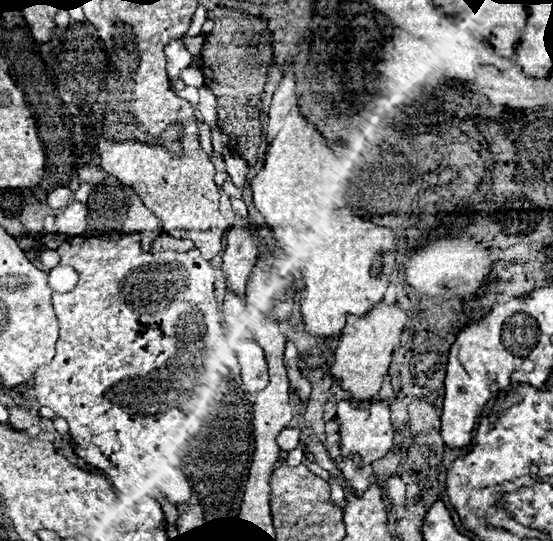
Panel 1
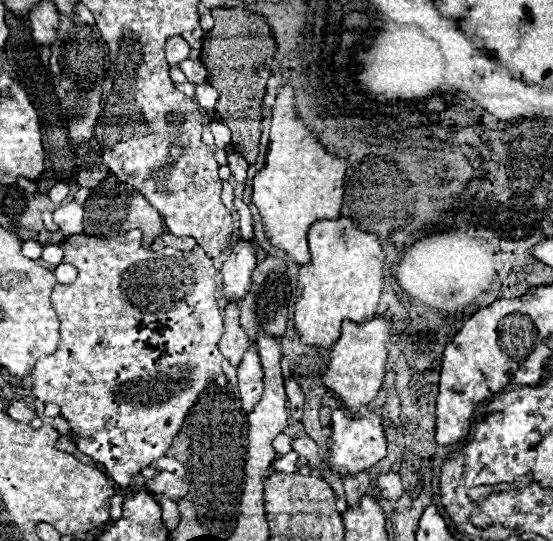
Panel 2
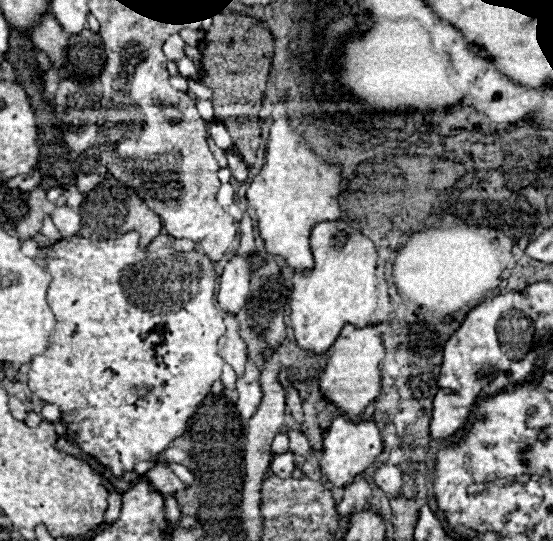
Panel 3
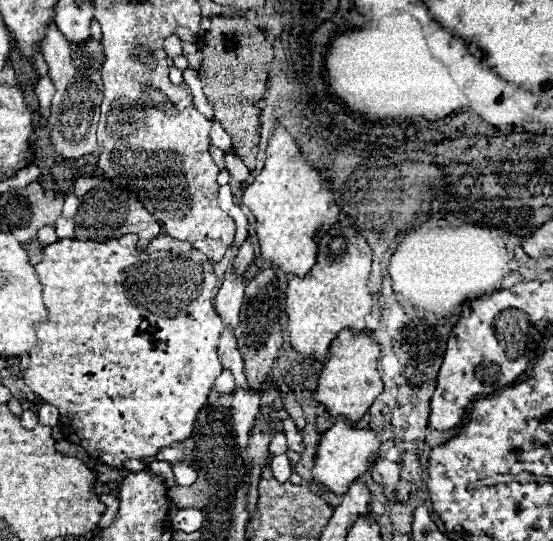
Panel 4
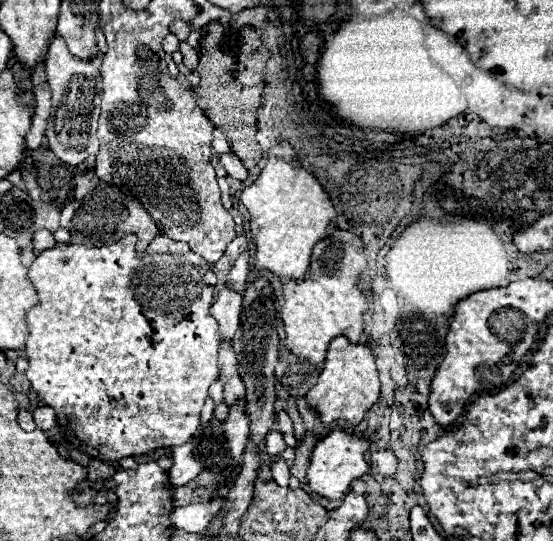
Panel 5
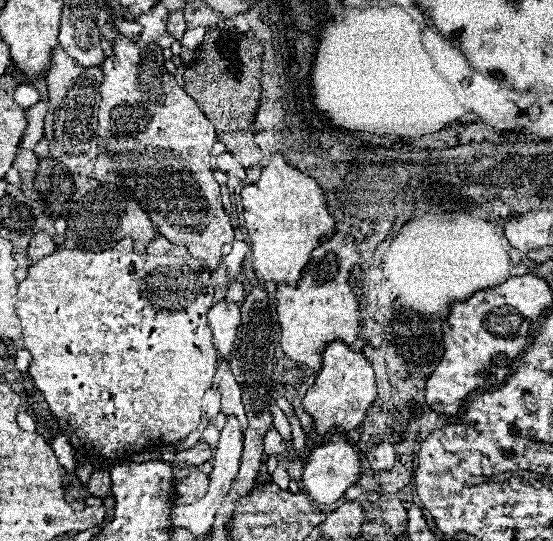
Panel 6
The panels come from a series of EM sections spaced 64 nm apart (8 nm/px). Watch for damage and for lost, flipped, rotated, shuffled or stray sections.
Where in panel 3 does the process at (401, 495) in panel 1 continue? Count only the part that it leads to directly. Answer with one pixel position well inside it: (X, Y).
(388, 477)

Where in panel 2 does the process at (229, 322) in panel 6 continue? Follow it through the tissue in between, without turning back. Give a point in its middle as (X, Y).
(238, 270)

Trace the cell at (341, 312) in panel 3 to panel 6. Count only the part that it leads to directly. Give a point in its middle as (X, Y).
(322, 309)

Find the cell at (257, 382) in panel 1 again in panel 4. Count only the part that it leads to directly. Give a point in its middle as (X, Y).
(246, 406)

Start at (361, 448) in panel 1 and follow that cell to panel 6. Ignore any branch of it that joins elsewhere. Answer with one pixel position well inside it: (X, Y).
(331, 470)

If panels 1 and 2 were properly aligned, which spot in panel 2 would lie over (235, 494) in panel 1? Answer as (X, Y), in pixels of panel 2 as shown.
(232, 498)

